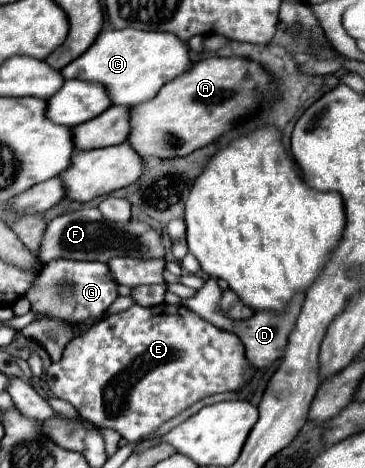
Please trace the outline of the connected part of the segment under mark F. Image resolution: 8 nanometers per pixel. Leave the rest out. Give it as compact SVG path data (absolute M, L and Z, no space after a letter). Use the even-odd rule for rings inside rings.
M82 208L70 214L62 214L48 224L48 230L42 240L40 258L48 264L54 258L72 258L72 260L100 260L108 262L114 256L130 258L164 258L166 248L160 232L142 220L130 220L126 224L108 222L98 208Z

